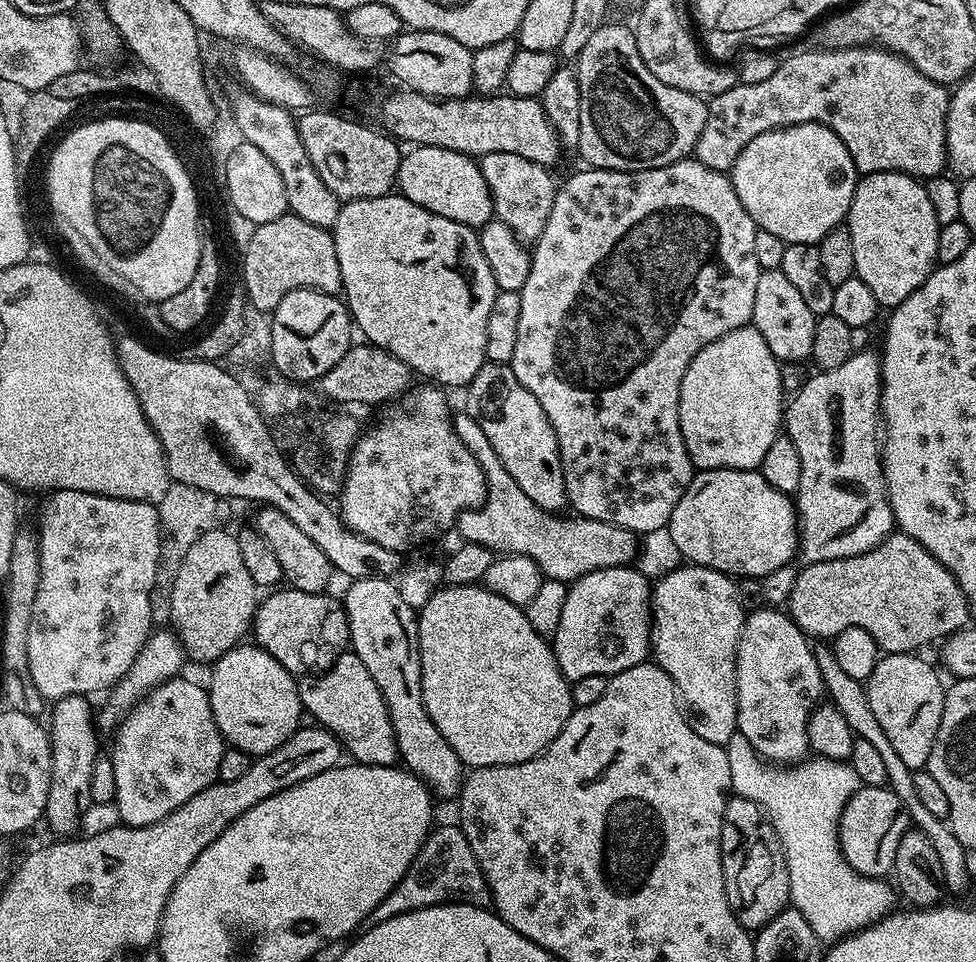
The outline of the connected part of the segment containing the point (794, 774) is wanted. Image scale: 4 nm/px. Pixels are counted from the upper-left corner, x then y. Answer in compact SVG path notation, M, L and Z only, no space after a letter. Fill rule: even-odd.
M742 735L731 736L727 742L728 757L730 758L730 782L732 783L732 792L737 796L746 798L750 802L754 802L761 808L768 820L774 826L774 830L780 839L780 845L784 851L784 861L786 862L786 870L790 878L790 904L791 907L797 908L802 914L802 918L806 918L806 922L810 922L810 930L814 930L814 934L822 942L835 942L843 940L846 936L851 936L853 932L859 932L862 928L869 928L872 924L876 924L883 916L893 911L892 892L894 896L894 888L887 879L877 878L875 876L863 876L858 874L846 862L846 858L840 852L840 818L842 810L846 806L846 802L850 802L850 798L862 786L858 774L854 774L851 763L842 760L827 760L821 756L813 755L811 758L805 758L799 764L791 766L772 767L769 766L754 750L754 746L750 746L750 742L746 742L746 738Z

